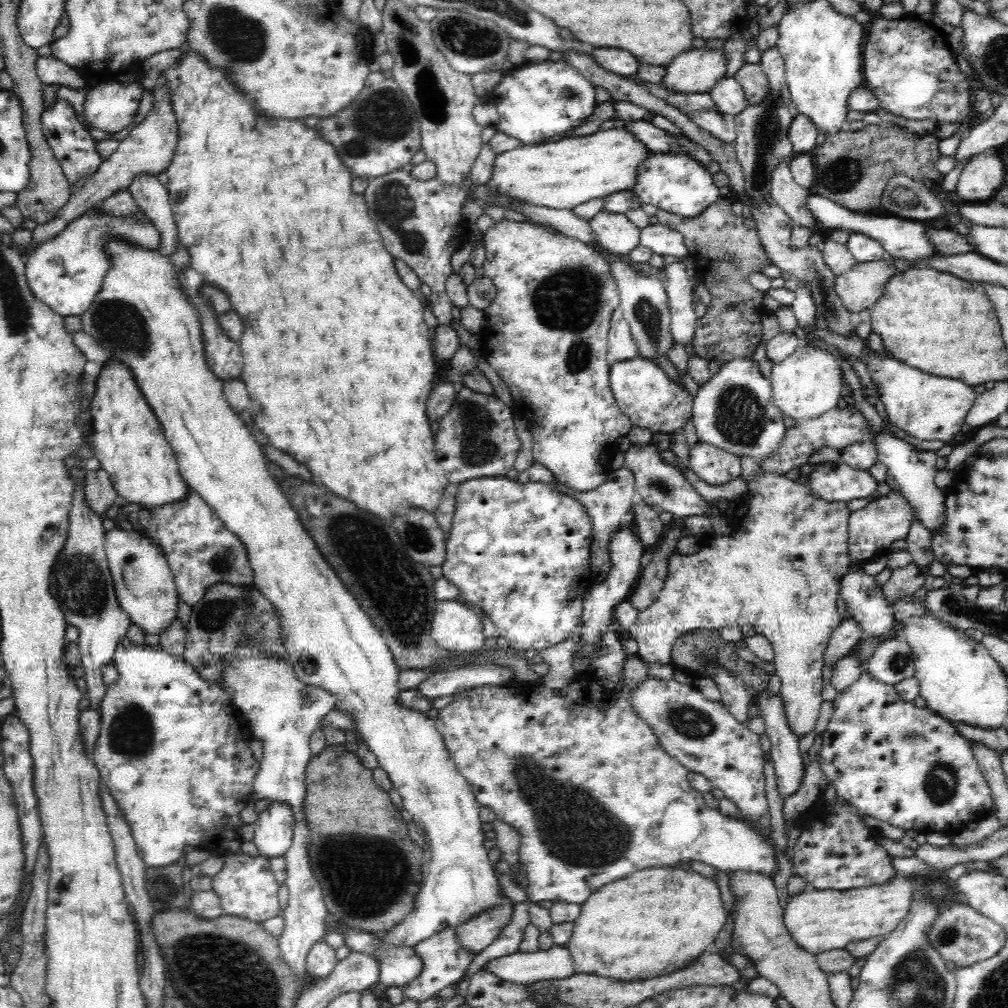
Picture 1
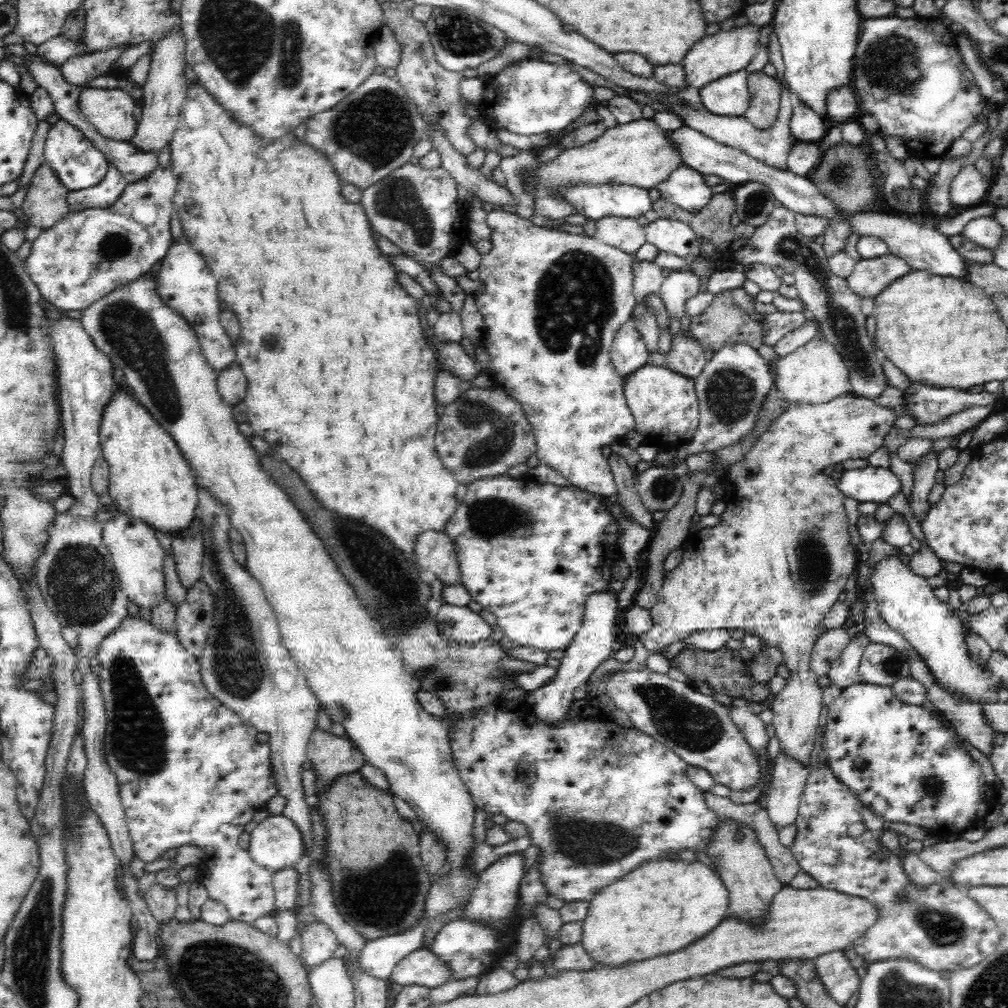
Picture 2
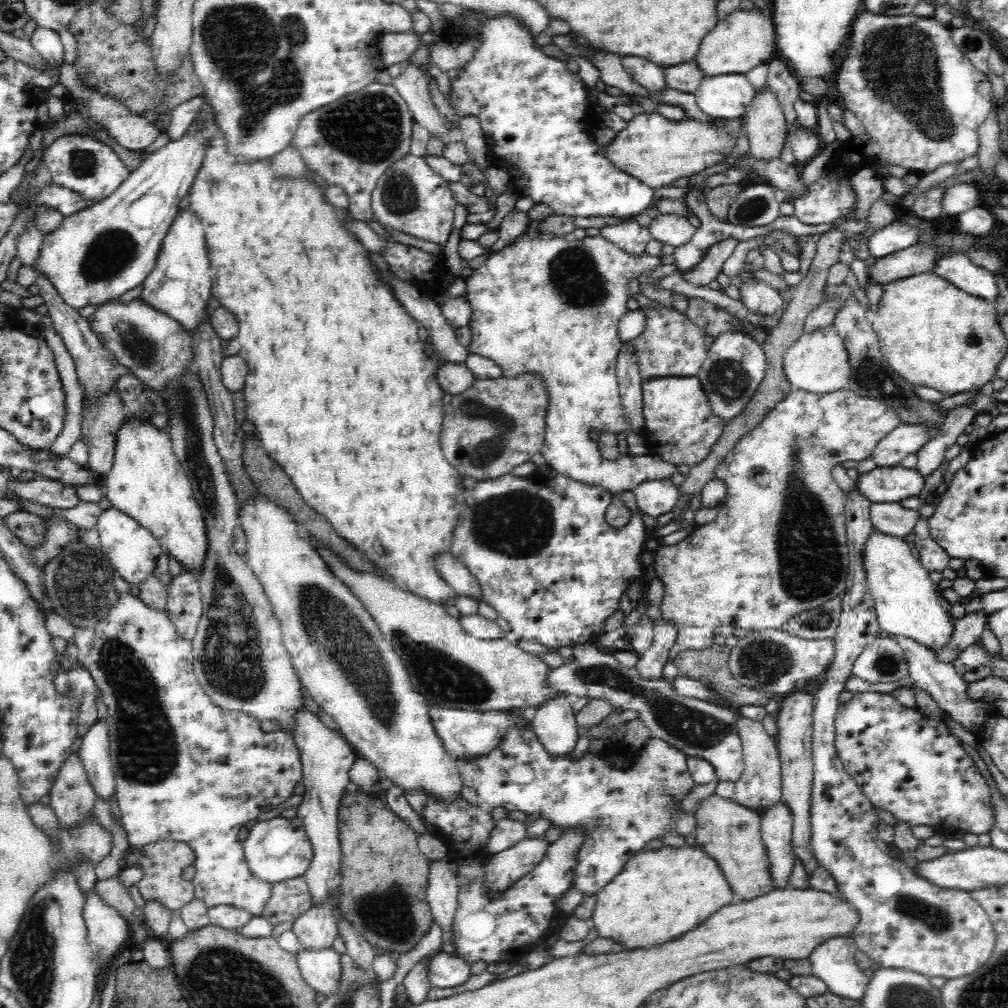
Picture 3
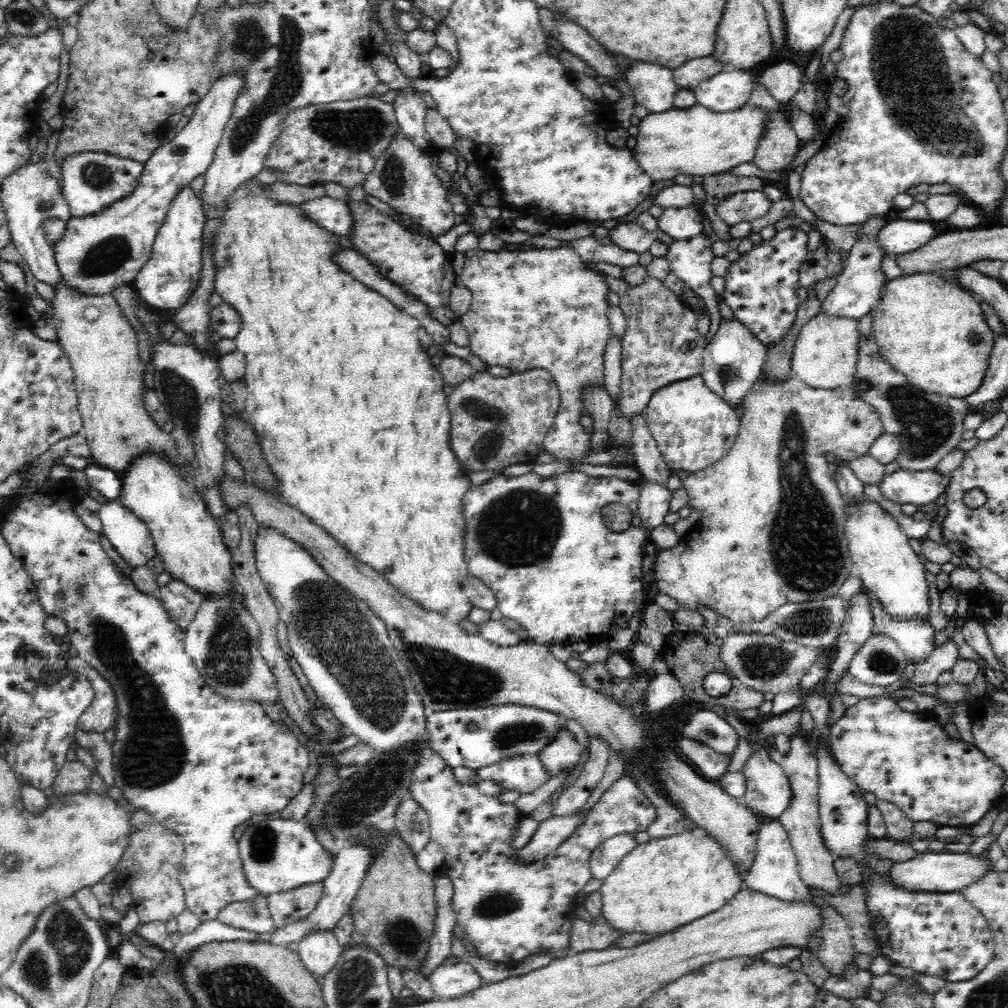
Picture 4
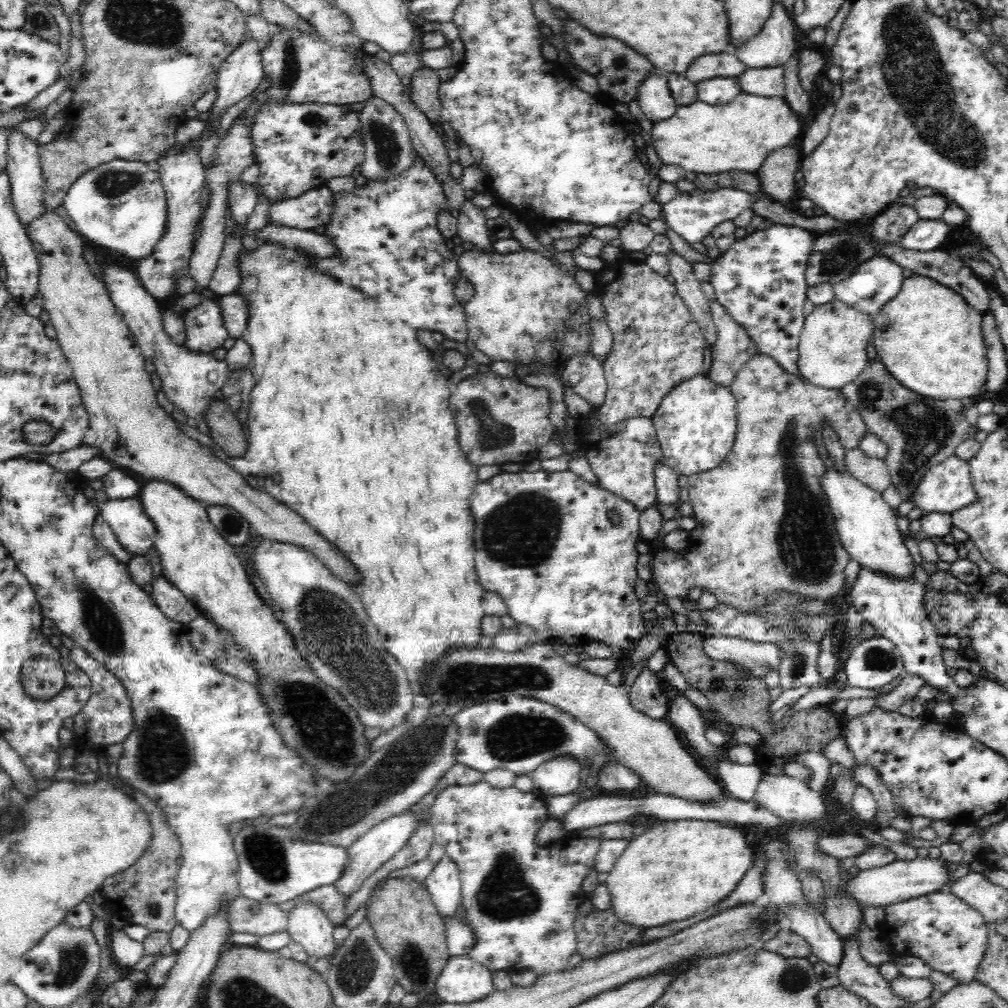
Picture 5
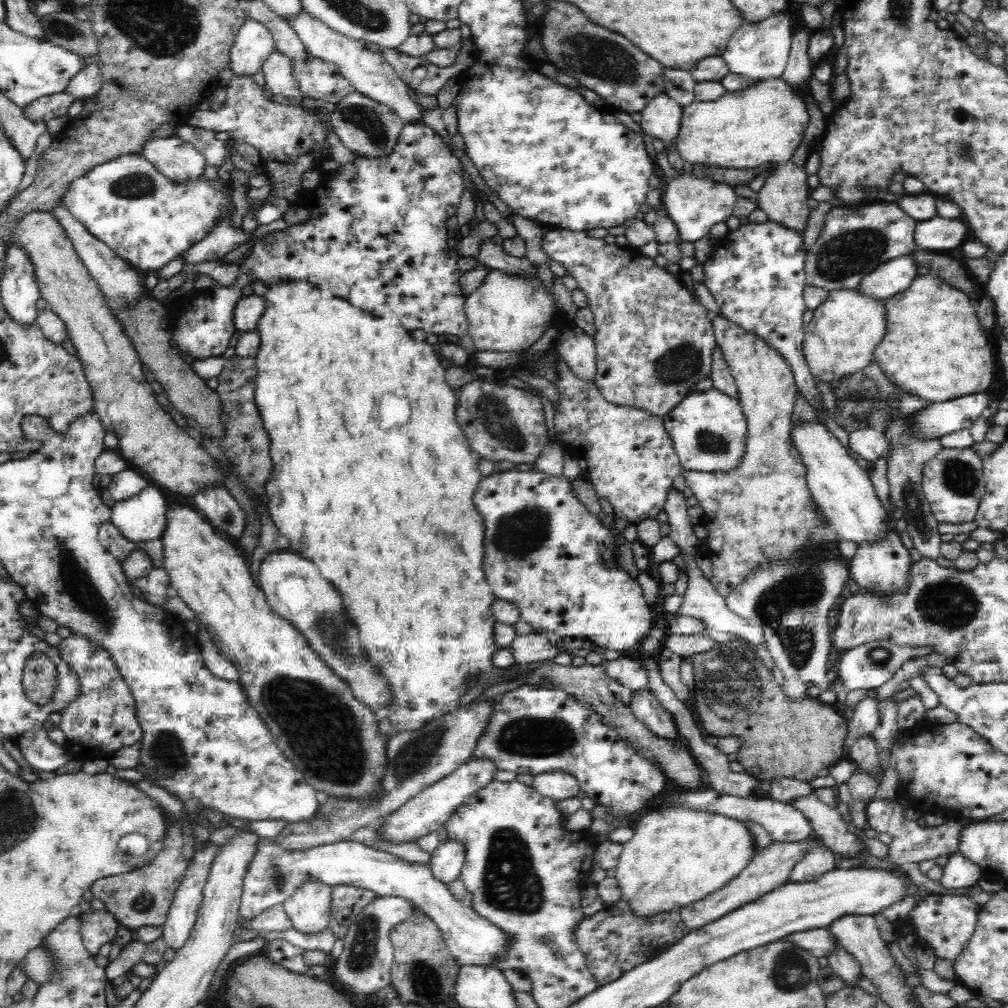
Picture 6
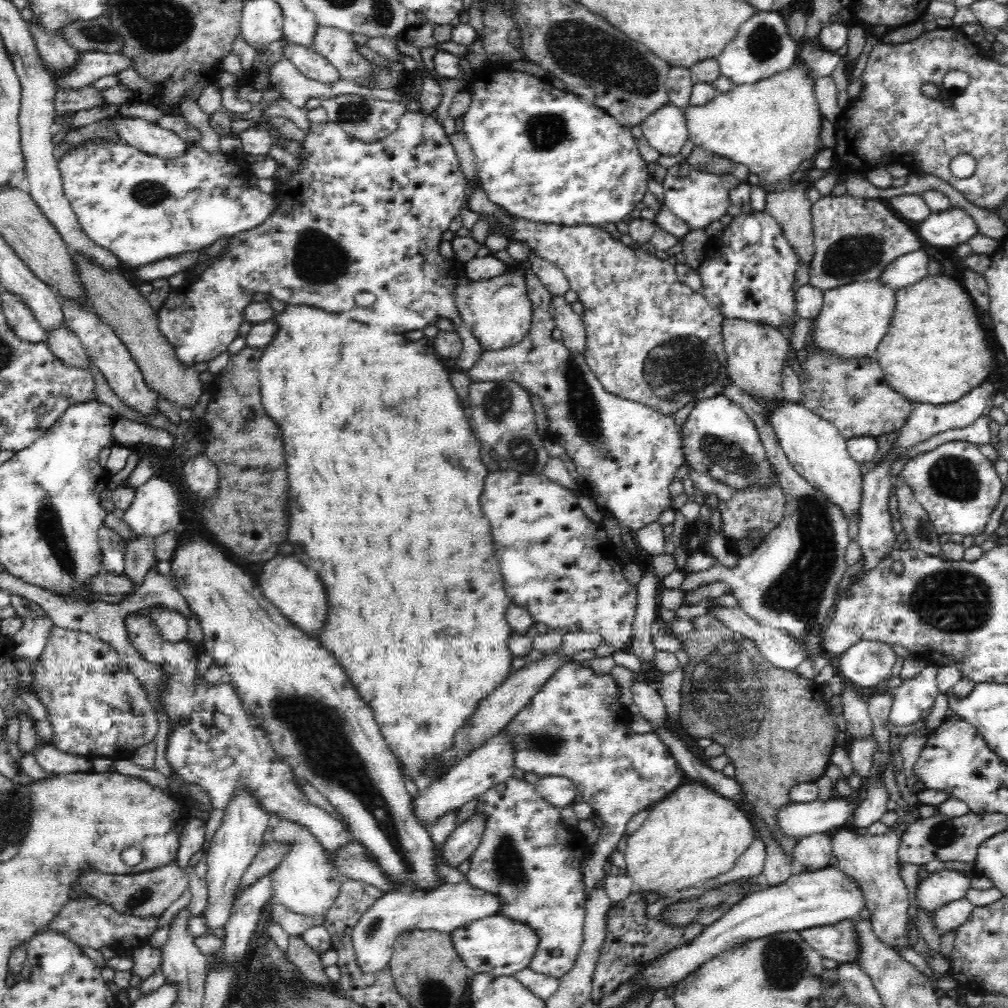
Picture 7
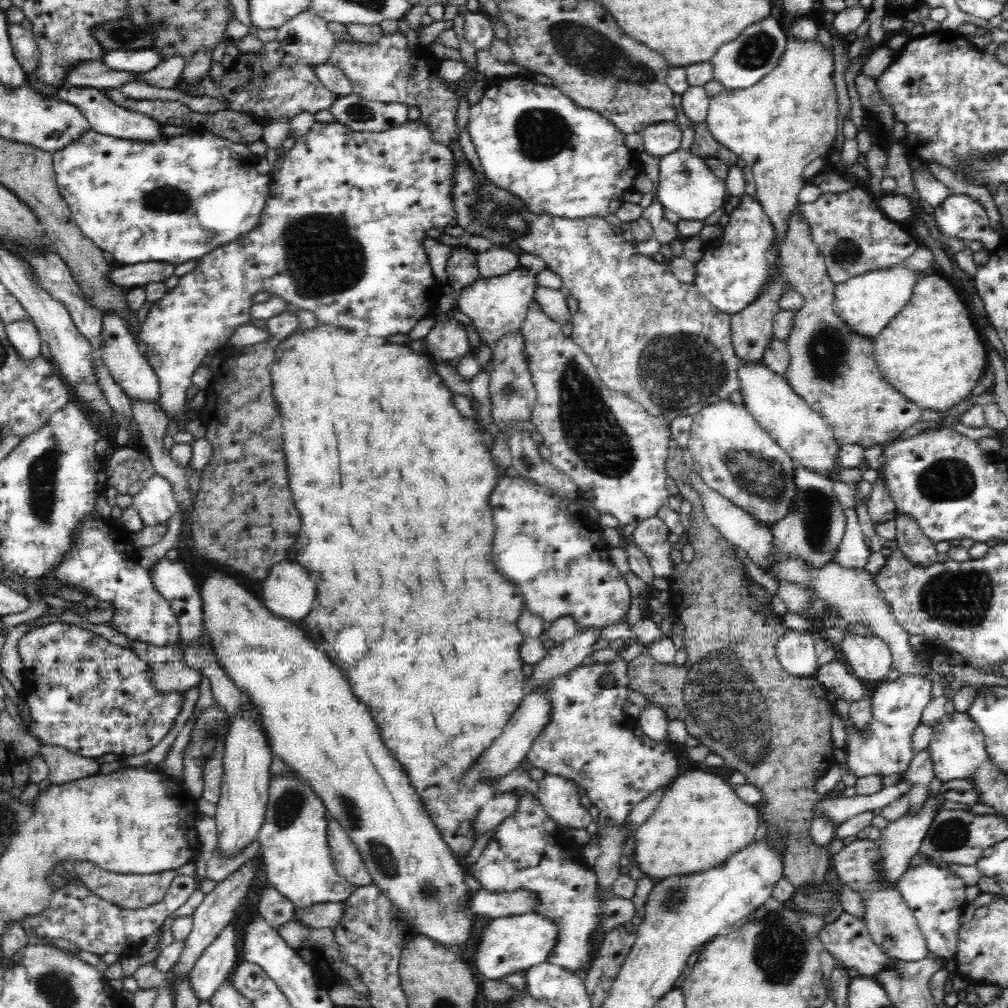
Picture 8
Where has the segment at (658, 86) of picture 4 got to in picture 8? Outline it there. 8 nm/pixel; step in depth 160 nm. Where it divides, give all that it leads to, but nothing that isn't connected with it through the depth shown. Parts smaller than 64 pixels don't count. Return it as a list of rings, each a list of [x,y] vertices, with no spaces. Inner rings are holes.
[[[678,121],[658,122],[648,126],[640,134],[643,138],[644,151],[658,158],[666,156],[680,148],[682,129]]]

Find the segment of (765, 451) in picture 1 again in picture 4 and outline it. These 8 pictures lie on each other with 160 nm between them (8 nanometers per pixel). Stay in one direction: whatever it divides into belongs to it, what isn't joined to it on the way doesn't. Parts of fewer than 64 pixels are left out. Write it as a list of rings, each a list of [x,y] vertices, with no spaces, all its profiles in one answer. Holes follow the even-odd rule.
[[[722,319],[718,332],[706,346],[706,353],[701,373],[704,385],[724,402],[731,404],[732,408],[740,408],[745,395],[763,375],[767,348],[739,321],[730,322]]]

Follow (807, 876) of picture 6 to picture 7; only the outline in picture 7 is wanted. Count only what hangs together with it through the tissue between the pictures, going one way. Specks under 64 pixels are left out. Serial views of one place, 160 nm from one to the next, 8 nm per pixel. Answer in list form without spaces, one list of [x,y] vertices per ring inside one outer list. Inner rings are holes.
[[[826,833],[814,834],[797,842],[790,858],[806,868],[808,872],[829,867],[831,838]]]

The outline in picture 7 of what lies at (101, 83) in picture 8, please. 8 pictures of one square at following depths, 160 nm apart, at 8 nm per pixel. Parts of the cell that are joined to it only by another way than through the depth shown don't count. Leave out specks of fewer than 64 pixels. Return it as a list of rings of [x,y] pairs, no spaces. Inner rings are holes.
[[[28,21],[34,45],[43,62],[55,74],[67,73],[79,60],[79,51],[72,48],[58,33],[50,33],[38,22]]]

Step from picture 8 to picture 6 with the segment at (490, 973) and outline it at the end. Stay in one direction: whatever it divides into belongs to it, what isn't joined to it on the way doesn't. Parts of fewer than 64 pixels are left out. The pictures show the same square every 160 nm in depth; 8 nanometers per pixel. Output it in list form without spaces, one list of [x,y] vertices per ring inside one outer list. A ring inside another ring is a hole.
[[[259,838],[256,852],[243,879],[239,926],[267,908],[286,902],[293,891],[309,878],[319,880],[326,886],[352,885],[371,890],[377,896],[407,899],[438,925],[447,950],[460,964],[490,966],[511,945],[510,936],[500,930],[500,927],[492,925],[487,918],[480,917],[469,903],[455,899],[448,890],[448,885],[434,878],[428,865],[406,862],[396,855],[352,840],[288,851],[282,849],[276,838]]]

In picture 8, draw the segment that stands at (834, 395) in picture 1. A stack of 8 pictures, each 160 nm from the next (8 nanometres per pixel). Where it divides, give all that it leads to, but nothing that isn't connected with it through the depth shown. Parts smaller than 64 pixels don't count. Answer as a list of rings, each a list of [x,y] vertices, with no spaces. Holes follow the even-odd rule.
[[[904,265],[856,275],[846,282],[835,285],[835,310],[851,331],[872,340],[875,344],[876,338],[880,336],[888,322],[910,300],[912,288],[918,277],[915,271],[909,271]]]

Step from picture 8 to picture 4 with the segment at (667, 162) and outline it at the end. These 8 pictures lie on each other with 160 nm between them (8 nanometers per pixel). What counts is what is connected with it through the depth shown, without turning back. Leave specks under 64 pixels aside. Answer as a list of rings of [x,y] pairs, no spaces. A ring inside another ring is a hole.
[[[763,189],[739,192],[725,198],[716,207],[718,216],[729,227],[738,222],[751,223],[770,212],[773,202]],[[691,207],[665,208],[657,218],[658,229],[672,240],[690,239],[701,232],[701,217],[698,209]]]

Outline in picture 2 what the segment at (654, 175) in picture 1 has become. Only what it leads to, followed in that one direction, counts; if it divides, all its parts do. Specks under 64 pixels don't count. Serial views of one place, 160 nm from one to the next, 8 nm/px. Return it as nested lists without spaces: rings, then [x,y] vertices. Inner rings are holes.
[[[687,164],[679,165],[670,177],[654,188],[664,200],[688,212],[702,210],[714,196],[711,187],[706,185],[704,175]]]

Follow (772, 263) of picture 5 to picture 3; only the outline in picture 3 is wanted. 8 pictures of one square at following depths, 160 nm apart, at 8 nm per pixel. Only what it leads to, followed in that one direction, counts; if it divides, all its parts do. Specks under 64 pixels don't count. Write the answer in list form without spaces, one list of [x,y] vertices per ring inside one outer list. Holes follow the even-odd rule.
[[[744,282],[742,288],[742,304],[749,312],[767,316],[782,308],[782,298],[771,285],[764,282]]]

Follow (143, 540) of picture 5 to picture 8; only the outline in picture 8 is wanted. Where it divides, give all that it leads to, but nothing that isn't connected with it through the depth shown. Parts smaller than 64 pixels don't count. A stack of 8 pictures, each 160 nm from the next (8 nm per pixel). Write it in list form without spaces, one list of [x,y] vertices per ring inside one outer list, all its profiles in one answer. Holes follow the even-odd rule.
[[[158,473],[144,483],[132,502],[144,527],[166,523],[178,511],[172,483]]]

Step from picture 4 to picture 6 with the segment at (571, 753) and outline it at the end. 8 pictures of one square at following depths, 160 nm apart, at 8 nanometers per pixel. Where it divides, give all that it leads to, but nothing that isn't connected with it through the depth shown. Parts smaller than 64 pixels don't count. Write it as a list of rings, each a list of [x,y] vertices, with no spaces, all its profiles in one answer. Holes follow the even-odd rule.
[[[550,770],[550,772],[536,775],[532,786],[538,794],[552,798],[556,802],[577,797],[581,789],[577,778],[563,770]]]

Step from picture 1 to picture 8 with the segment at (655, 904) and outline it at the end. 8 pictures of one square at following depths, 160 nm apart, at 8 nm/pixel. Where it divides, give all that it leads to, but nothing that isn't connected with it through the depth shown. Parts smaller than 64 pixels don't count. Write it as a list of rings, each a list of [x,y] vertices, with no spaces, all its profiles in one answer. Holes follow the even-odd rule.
[[[694,769],[694,772],[678,776],[667,786],[654,814],[635,832],[632,863],[652,881],[660,882],[673,875],[700,874],[710,867],[721,866],[727,858],[748,847],[761,824],[758,808],[744,803],[734,791],[734,786],[730,788],[730,784],[720,776]]]

